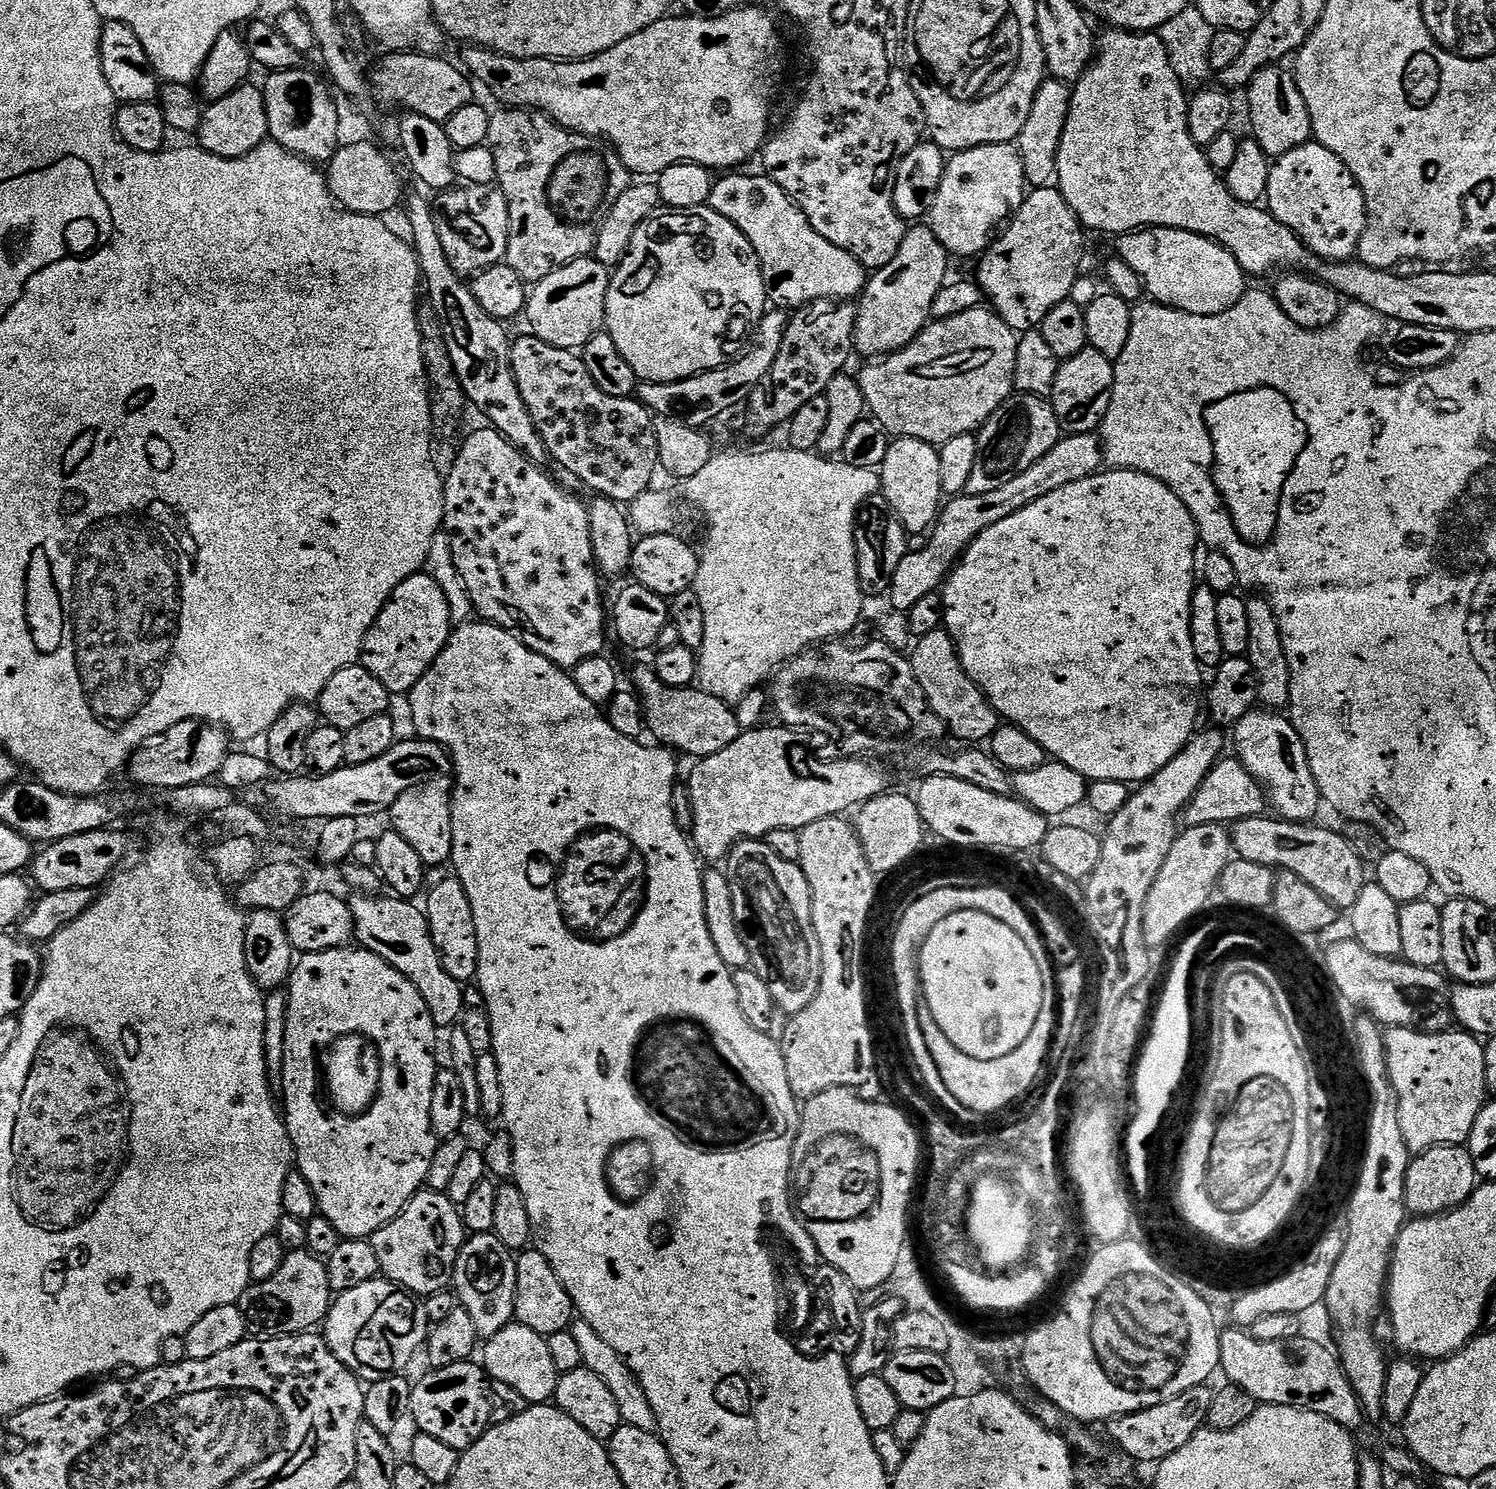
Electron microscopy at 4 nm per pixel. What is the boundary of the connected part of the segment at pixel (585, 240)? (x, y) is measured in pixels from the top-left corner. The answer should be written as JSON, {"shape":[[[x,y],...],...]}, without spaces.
{"shape":[[[505,108],[504,112],[495,114],[490,122],[490,134],[488,135],[487,146],[492,149],[494,163],[497,166],[497,176],[495,183],[499,191],[503,192],[508,203],[508,213],[510,222],[508,223],[508,254],[506,262],[525,282],[535,282],[546,278],[555,268],[561,268],[563,264],[569,264],[575,260],[582,260],[591,257],[596,251],[596,239],[602,234],[603,225],[607,221],[614,202],[622,198],[622,194],[627,188],[632,187],[634,177],[628,171],[627,166],[620,160],[616,149],[607,142],[601,142],[595,136],[584,136],[581,132],[569,132],[568,129],[556,124],[542,112],[533,112],[527,108]]]}

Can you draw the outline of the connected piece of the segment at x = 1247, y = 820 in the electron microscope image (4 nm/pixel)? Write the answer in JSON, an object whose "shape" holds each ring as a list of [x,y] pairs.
{"shape":[[[1267,815],[1246,816],[1243,820],[1235,821],[1230,832],[1235,855],[1246,862],[1258,862],[1273,870],[1292,872],[1310,886],[1314,886],[1314,890],[1318,890],[1318,894],[1326,897],[1337,910],[1351,909],[1358,894],[1364,889],[1366,865],[1358,858],[1358,854],[1354,854],[1354,846],[1350,846],[1347,838],[1339,831],[1331,832],[1328,828],[1315,828],[1317,825],[1312,822],[1293,822]]]}

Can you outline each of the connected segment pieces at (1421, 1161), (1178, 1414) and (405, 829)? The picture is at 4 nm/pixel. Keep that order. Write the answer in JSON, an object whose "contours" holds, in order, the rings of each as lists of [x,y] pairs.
{"contours":[[[[1450,1144],[1443,1148],[1431,1148],[1429,1152],[1417,1155],[1408,1165],[1404,1203],[1409,1213],[1417,1217],[1439,1216],[1457,1204],[1465,1204],[1478,1187],[1474,1170],[1474,1158],[1467,1147]]],[[[1208,1386],[1191,1388],[1158,1406],[1118,1416],[1114,1420],[1107,1421],[1107,1439],[1126,1454],[1130,1454],[1132,1460],[1137,1462],[1145,1460],[1146,1463],[1155,1465],[1170,1454],[1174,1454],[1174,1450],[1182,1450],[1182,1446],[1186,1446],[1186,1442],[1190,1442],[1190,1438],[1194,1438],[1194,1434],[1205,1427],[1213,1393],[1213,1389]]],[[[452,776],[434,778],[434,782],[422,782],[422,786],[414,786],[401,794],[398,802],[389,808],[386,816],[392,819],[391,831],[402,834],[410,847],[418,853],[418,858],[429,869],[436,868],[439,864],[447,865],[452,858],[452,790],[454,780]]]]}

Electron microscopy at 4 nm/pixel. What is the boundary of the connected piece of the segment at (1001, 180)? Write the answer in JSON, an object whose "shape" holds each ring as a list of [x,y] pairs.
{"shape":[[[1015,143],[987,144],[955,153],[942,174],[938,198],[934,198],[930,213],[932,233],[942,242],[949,257],[979,257],[1004,231],[1022,206],[1025,195],[1022,158]]]}

